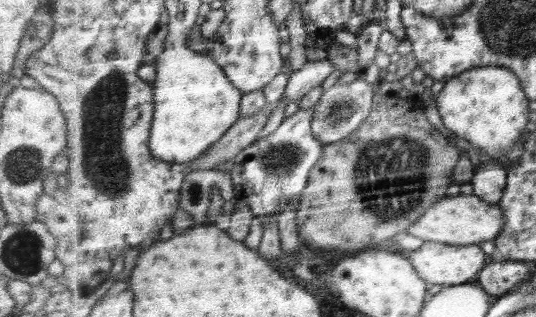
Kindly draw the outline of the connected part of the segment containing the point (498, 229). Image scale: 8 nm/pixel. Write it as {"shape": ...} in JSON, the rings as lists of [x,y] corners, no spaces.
{"shape":[[[458,194],[439,201],[407,233],[425,241],[436,241],[449,245],[468,246],[496,240],[504,232],[506,210],[499,205],[491,205],[475,195]]]}

